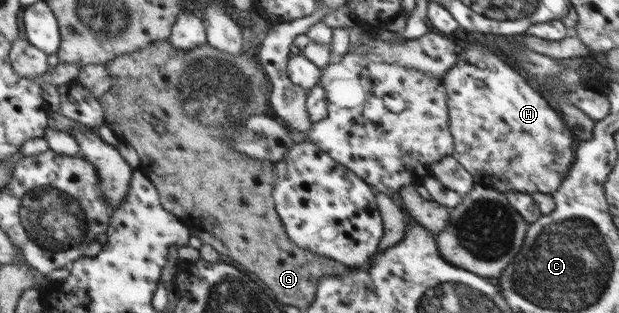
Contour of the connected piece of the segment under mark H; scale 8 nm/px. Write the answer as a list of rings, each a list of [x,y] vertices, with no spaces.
[[[480,38],[479,42],[474,40],[474,42],[470,42],[470,48],[460,48],[458,50],[459,58],[456,66],[452,66],[442,78],[444,86],[446,87],[446,93],[448,93],[447,106],[450,117],[448,127],[450,127],[450,132],[454,140],[454,150],[451,155],[475,177],[476,182],[480,185],[489,186],[501,193],[505,191],[522,191],[528,194],[544,193],[551,195],[560,184],[562,184],[562,180],[564,180],[569,172],[569,168],[574,160],[578,139],[573,132],[568,129],[561,114],[551,105],[551,102],[542,95],[536,86],[528,80],[528,77],[514,65],[510,66],[504,62],[504,60],[500,60],[498,55],[496,50],[490,49],[483,42],[483,38]]]

